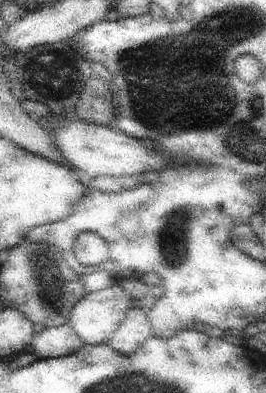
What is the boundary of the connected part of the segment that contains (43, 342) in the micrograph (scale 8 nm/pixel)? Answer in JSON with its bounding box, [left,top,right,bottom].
[31,324,85,359]

